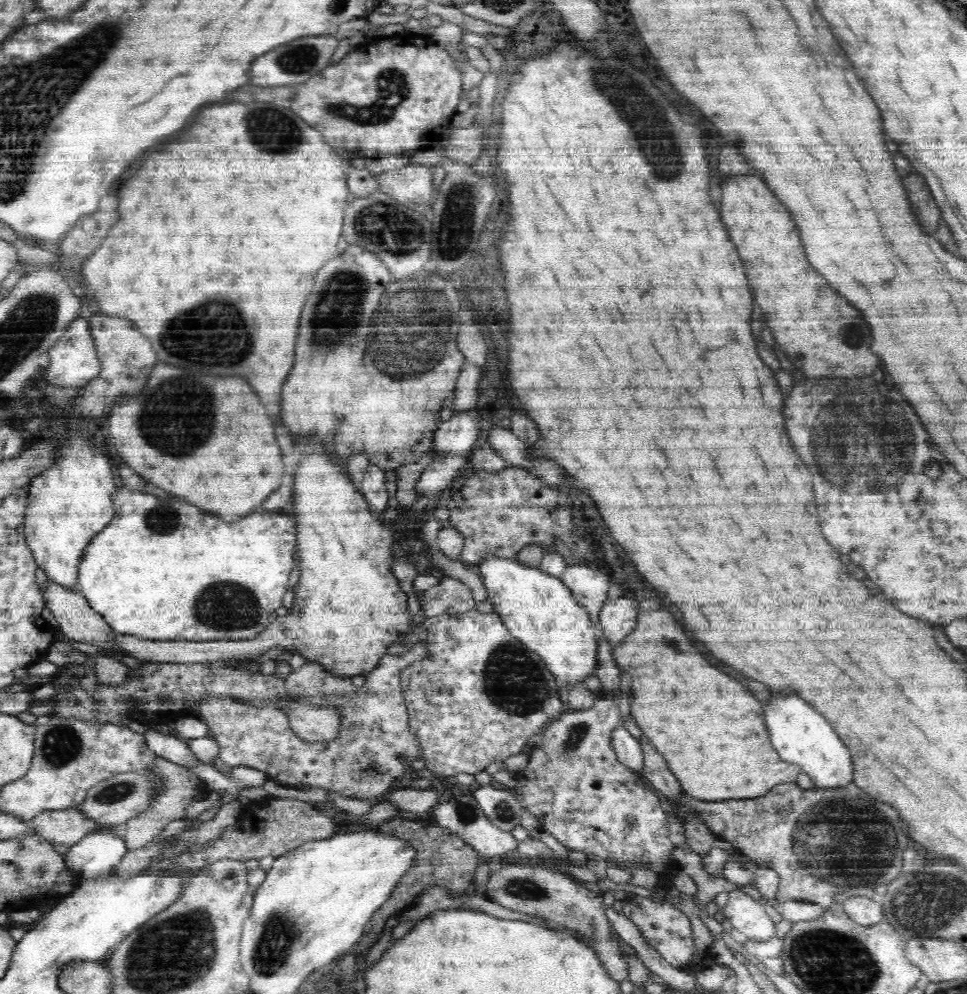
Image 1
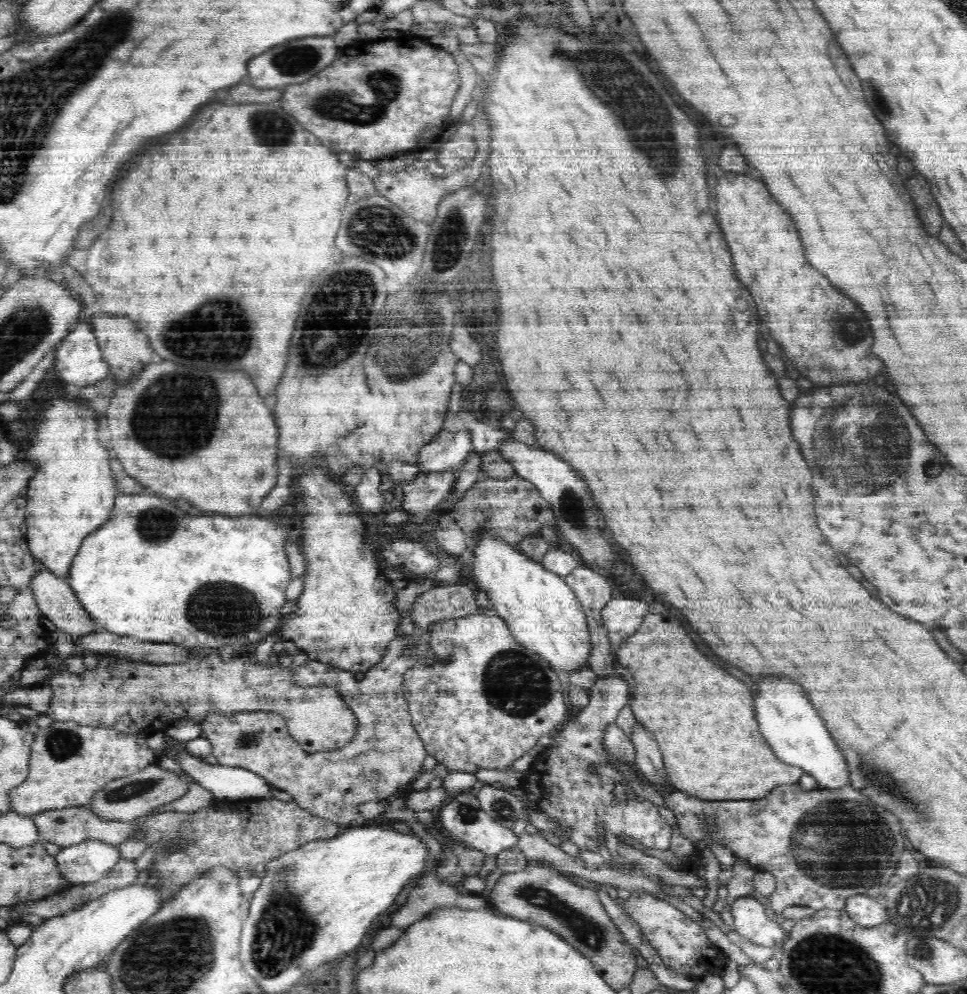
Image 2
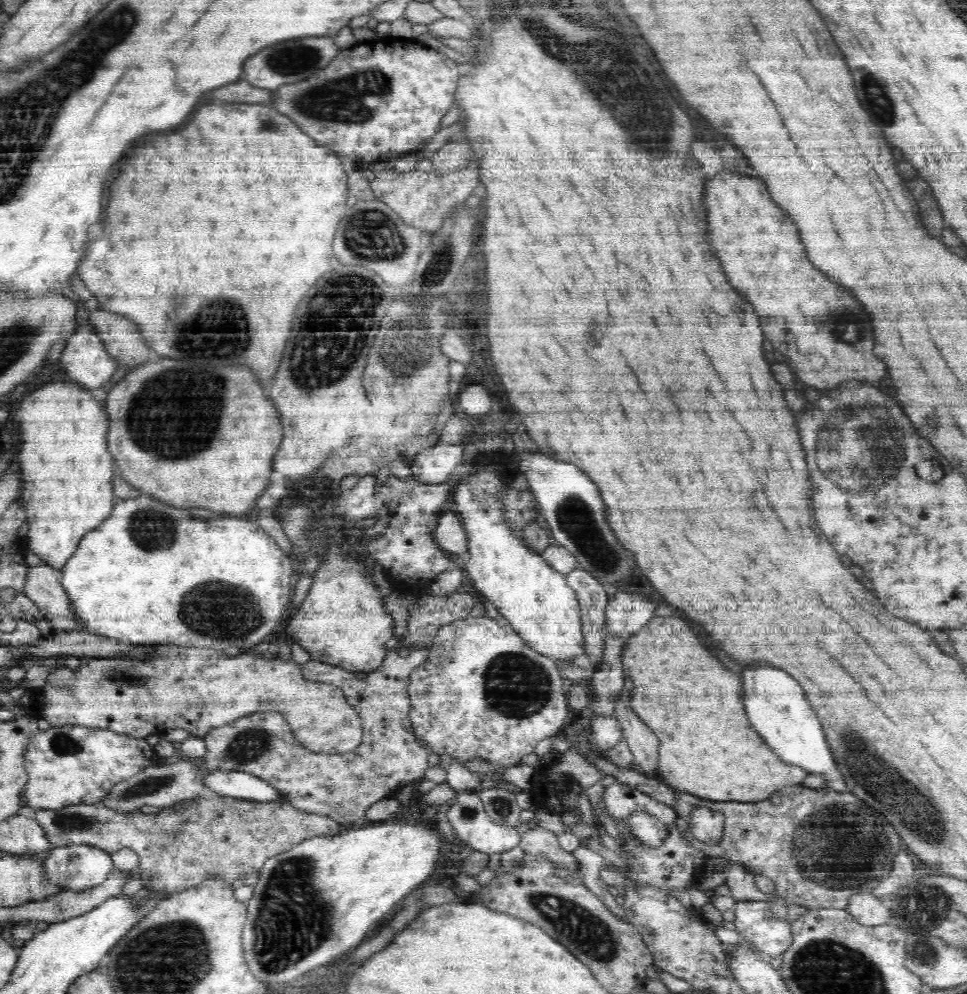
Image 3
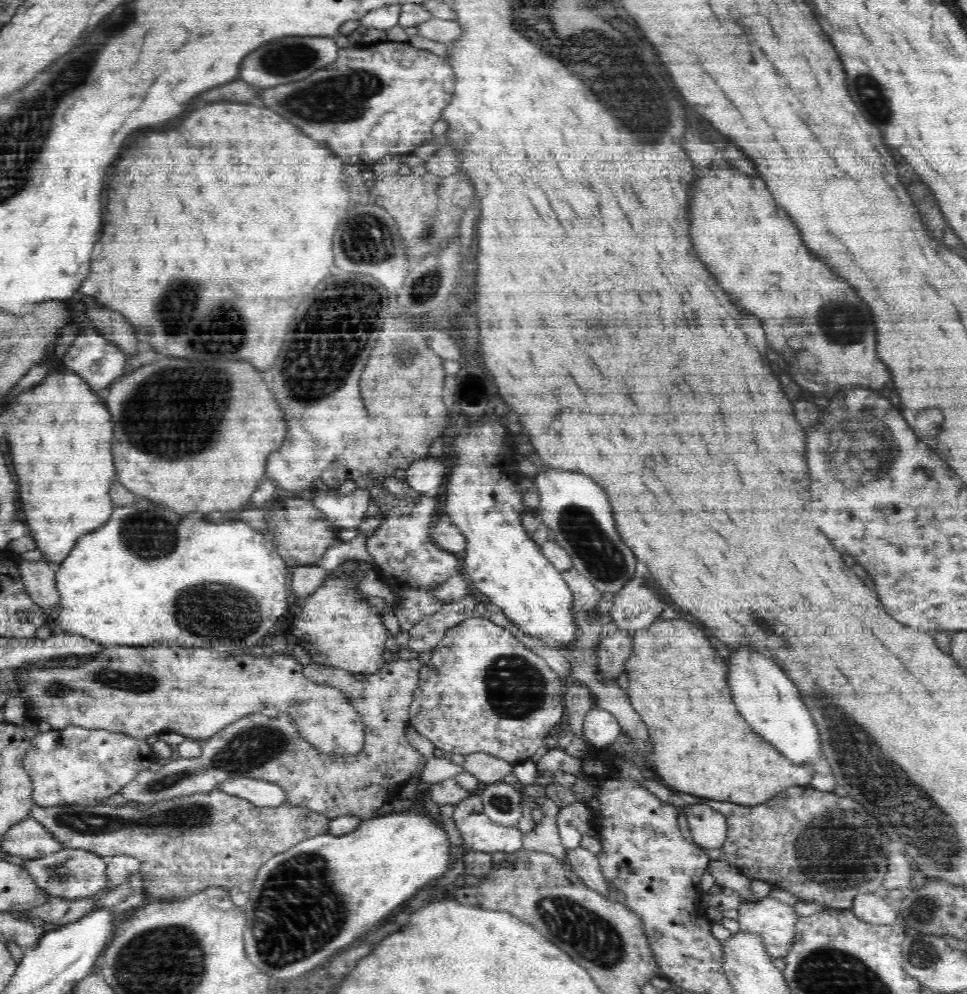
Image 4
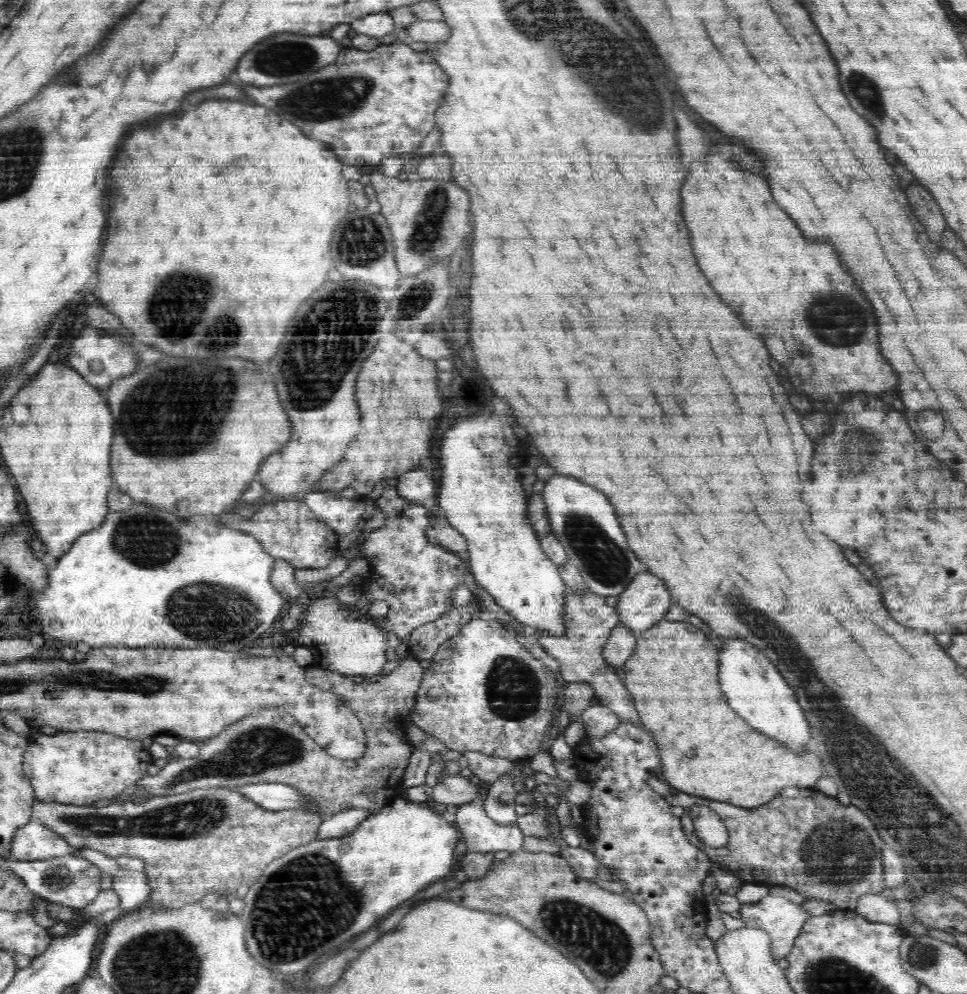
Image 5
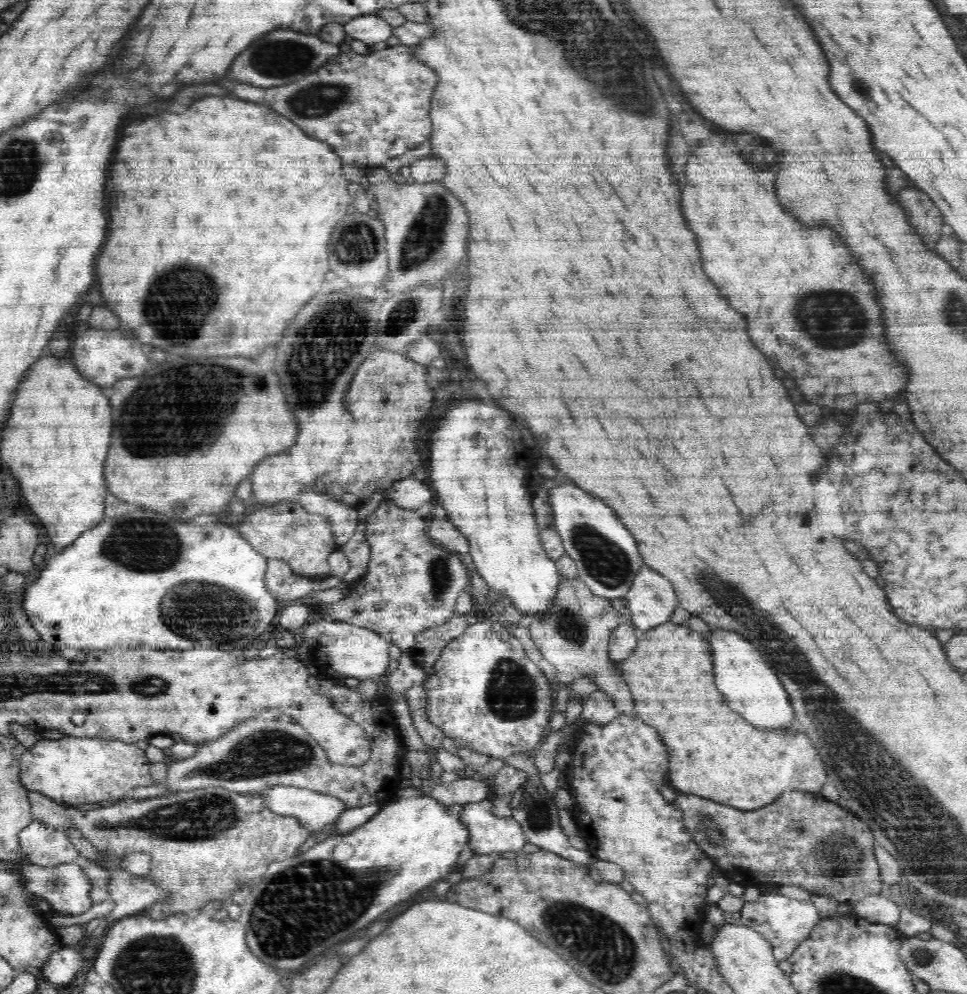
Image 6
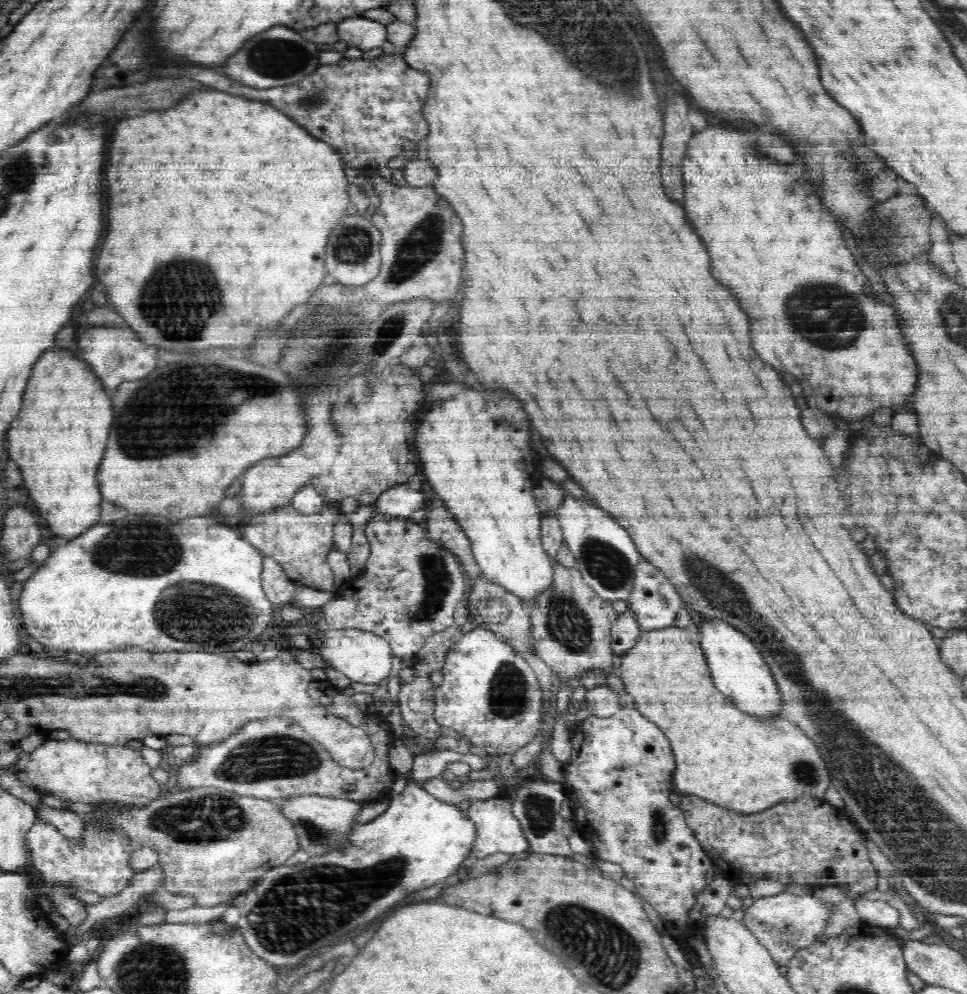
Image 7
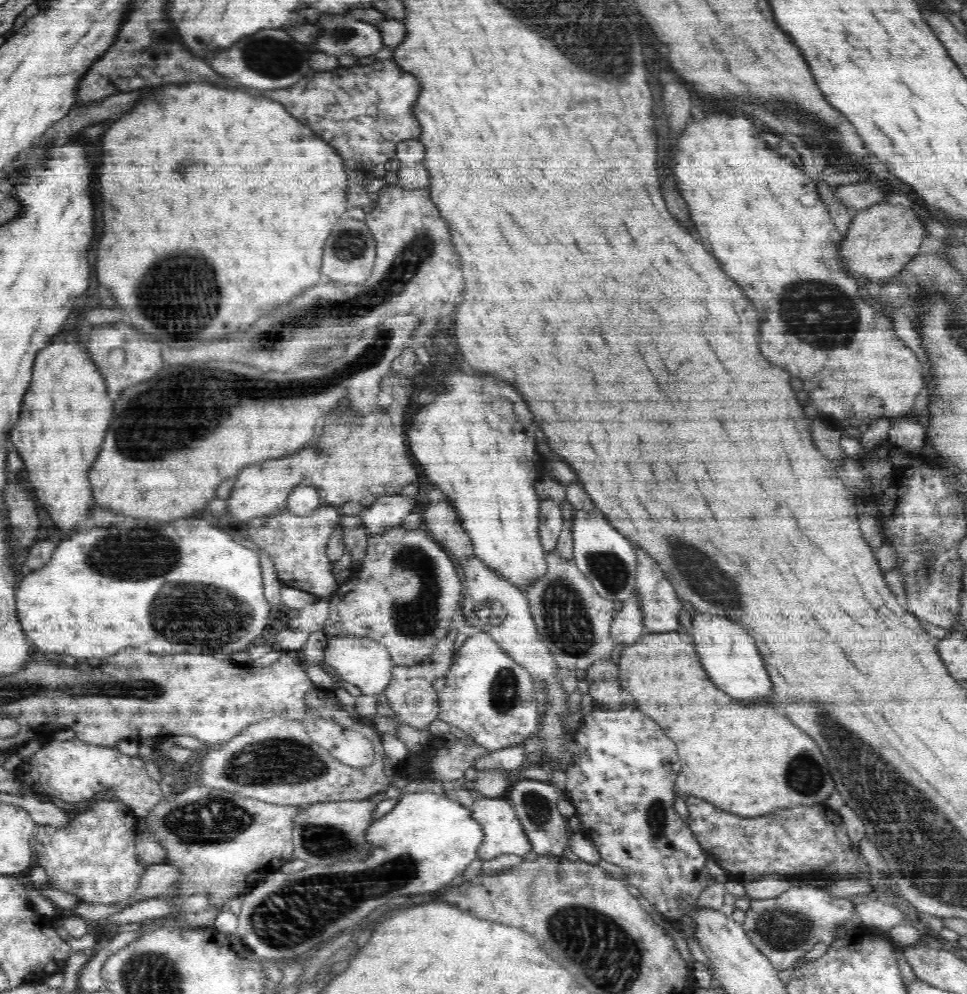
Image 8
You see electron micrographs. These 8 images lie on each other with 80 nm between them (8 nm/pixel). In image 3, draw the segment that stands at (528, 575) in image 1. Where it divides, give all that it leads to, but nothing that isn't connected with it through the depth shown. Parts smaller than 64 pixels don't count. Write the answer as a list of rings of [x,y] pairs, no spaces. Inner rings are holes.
[[[488,464],[486,466],[473,466],[474,471],[469,474],[469,477],[465,480],[461,480],[458,485],[456,485],[453,490],[453,510],[462,518],[465,517],[464,523],[461,525],[465,530],[467,539],[468,539],[468,546],[466,552],[466,572],[468,572],[468,576],[470,576],[470,580],[474,582],[474,586],[482,593],[482,595],[487,598],[494,606],[500,611],[500,614],[503,619],[505,619],[510,626],[532,649],[542,653],[544,656],[550,657],[552,659],[574,659],[574,657],[584,653],[584,633],[582,632],[582,619],[579,609],[579,602],[576,596],[576,593],[572,588],[568,586],[567,580],[565,579],[565,575],[562,573],[556,572],[556,569],[551,568],[547,563],[546,560],[542,557],[540,553],[536,553],[536,551],[530,549],[526,543],[520,537],[520,534],[516,533],[516,531],[510,530],[510,527],[506,526],[506,522],[504,522],[503,512],[502,512],[502,476],[499,474],[500,465],[499,464]]]

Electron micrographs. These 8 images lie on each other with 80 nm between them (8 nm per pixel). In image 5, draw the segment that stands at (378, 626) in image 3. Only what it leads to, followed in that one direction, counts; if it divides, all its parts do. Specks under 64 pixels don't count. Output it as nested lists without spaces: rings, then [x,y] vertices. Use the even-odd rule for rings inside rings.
[[[328,596],[314,600],[308,606],[308,612],[303,613],[298,632],[299,644],[310,649],[313,665],[346,676],[366,677],[378,674],[384,668],[390,652],[384,631],[380,630],[376,624],[370,626],[364,622],[356,622],[352,618],[346,618],[344,604]]]

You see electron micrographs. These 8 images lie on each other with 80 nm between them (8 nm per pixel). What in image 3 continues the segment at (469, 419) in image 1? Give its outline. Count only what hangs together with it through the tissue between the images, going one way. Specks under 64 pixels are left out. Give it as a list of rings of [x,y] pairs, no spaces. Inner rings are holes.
[[[440,441],[434,446],[422,448],[420,454],[409,464],[411,478],[422,484],[440,484],[447,482],[452,470],[462,464],[466,457],[464,443],[441,445]]]

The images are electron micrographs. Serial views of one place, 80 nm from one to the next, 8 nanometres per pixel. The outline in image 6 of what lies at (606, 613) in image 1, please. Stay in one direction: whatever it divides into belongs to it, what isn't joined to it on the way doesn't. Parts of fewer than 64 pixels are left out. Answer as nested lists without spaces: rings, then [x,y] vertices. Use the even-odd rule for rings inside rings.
[[[642,566],[642,570],[636,573],[624,598],[625,608],[630,612],[630,624],[639,632],[670,622],[674,610],[679,606],[670,582],[646,566]]]

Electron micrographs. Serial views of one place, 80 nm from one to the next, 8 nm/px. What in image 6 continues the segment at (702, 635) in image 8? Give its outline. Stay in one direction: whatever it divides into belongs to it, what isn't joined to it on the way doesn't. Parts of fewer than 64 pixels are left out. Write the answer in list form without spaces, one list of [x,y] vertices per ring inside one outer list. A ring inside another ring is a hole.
[[[710,632],[710,644],[714,644],[714,678],[718,690],[726,696],[730,708],[742,714],[750,724],[766,730],[792,728],[794,710],[790,708],[788,694],[784,692],[778,676],[762,660],[758,650],[736,632]]]

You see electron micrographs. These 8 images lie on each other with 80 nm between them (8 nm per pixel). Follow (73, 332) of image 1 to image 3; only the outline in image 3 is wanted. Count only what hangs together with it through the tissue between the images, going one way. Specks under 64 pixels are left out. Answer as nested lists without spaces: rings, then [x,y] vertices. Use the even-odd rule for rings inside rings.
[[[78,326],[66,343],[60,362],[72,381],[88,390],[106,385],[114,376],[118,363],[107,356],[106,348],[91,327]]]

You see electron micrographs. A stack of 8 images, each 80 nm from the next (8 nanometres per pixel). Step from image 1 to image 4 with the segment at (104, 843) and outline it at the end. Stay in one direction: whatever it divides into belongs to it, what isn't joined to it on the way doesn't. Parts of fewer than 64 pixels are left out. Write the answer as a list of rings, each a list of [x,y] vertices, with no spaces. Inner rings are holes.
[[[63,847],[60,852],[39,859],[30,859],[23,865],[30,871],[38,887],[45,889],[50,897],[84,899],[94,897],[96,892],[107,886],[105,858],[90,850]]]

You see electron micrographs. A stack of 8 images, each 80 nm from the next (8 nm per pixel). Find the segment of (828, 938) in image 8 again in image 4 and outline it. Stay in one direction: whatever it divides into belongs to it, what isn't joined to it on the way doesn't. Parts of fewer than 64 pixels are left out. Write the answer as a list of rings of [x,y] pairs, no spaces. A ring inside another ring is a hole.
[[[764,897],[759,901],[743,902],[738,915],[739,930],[755,934],[773,959],[790,953],[794,944],[794,926],[800,918],[792,906]]]

